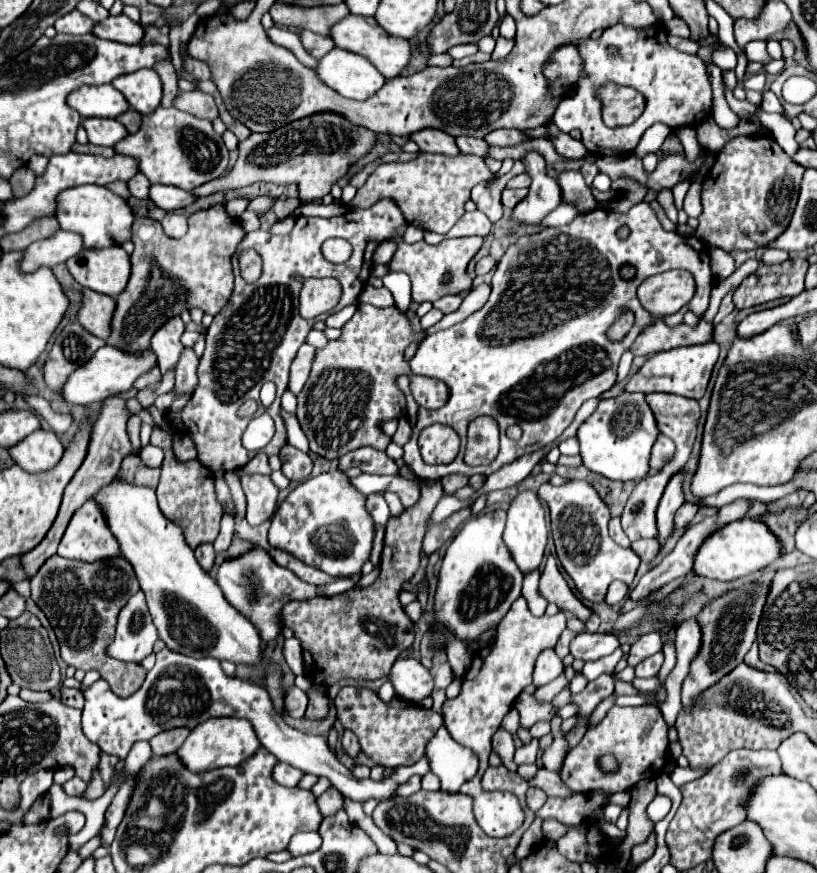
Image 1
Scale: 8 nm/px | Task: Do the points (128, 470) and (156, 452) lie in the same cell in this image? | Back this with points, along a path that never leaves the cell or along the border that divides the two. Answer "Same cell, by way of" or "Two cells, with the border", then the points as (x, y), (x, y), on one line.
Two cells, with the border (139, 456), (140, 459), (142, 459), (142, 461), (148, 467), (161, 468)

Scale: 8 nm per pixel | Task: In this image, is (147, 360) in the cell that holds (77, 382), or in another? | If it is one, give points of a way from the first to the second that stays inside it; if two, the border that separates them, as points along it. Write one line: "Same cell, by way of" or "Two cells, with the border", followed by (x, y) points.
Same cell, by way of (132, 363)

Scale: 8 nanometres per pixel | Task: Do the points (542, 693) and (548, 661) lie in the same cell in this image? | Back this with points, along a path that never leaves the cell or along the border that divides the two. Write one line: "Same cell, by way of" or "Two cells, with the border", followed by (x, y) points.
Two cells, with the border (537, 688), (547, 685), (548, 683), (551, 683), (554, 679), (557, 679), (558, 676), (560, 676), (563, 673)

